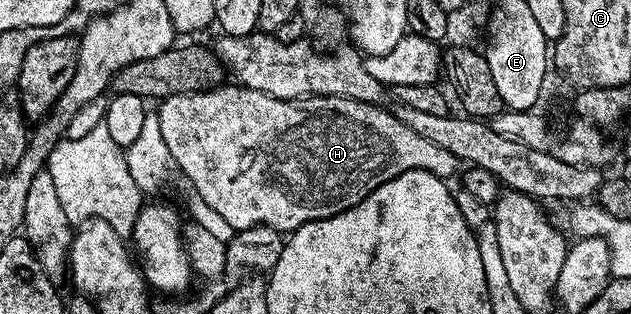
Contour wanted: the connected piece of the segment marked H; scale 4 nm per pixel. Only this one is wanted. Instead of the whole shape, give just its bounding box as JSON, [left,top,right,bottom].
[158,84,462,232]

